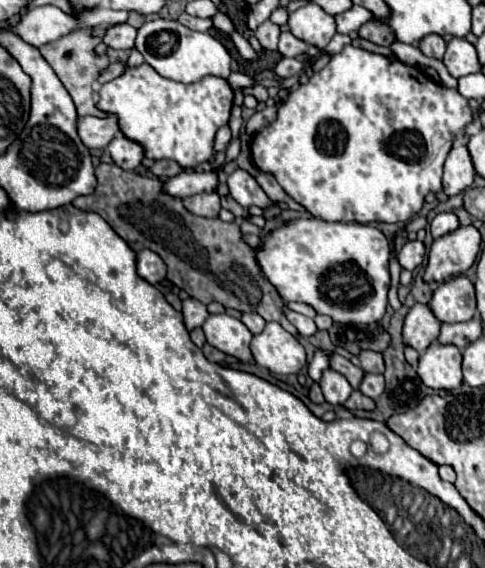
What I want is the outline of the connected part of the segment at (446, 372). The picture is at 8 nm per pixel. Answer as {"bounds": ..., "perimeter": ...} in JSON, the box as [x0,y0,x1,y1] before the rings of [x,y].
{"bounds":[418,341,462,391],"perimeter":[[[434,341],[422,355],[418,363],[418,377],[430,389],[452,391],[462,385],[462,353],[458,347],[438,347]]]}

